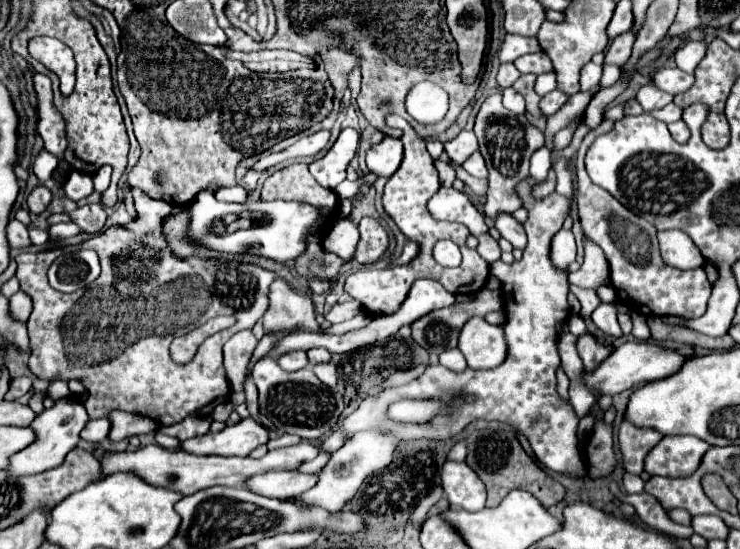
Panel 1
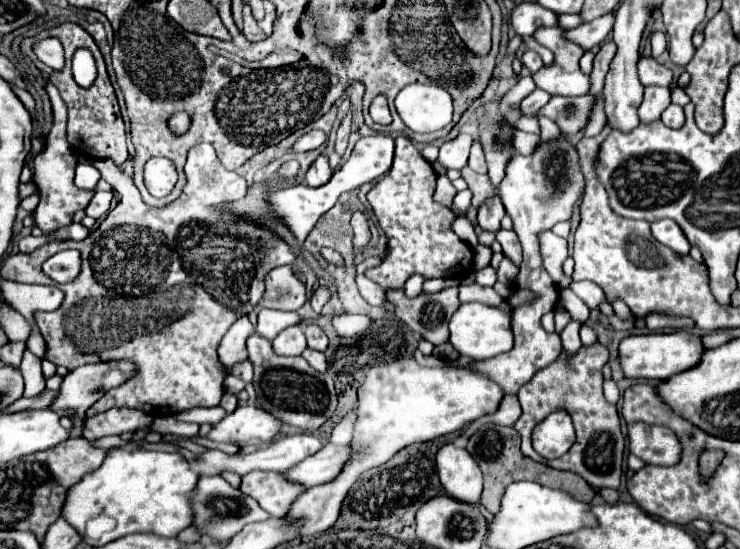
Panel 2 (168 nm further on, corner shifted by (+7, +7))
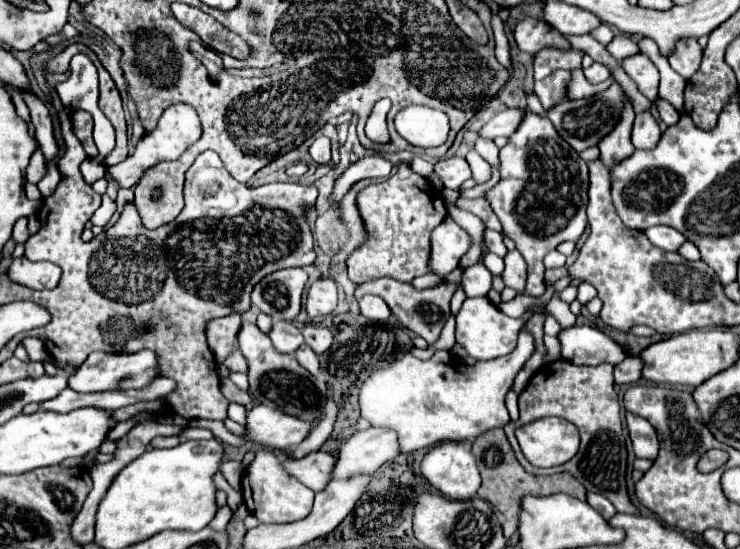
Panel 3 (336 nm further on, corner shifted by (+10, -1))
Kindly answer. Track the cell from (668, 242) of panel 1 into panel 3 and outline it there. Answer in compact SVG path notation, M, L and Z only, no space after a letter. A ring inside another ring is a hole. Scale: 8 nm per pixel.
M652 226L652 228L644 230L644 234L648 236L648 240L654 246L668 250L668 252L678 252L678 248L686 242L686 238L670 226Z

